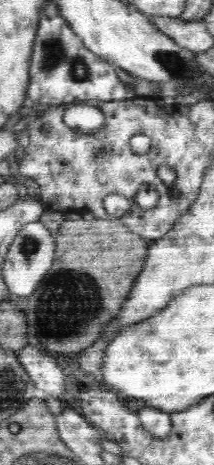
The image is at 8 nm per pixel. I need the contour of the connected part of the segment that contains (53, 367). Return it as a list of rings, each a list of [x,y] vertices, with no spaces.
[[[27,346],[19,351],[19,362],[33,380],[36,388],[49,396],[59,396],[65,392],[65,374],[55,358],[47,356],[43,350]]]

